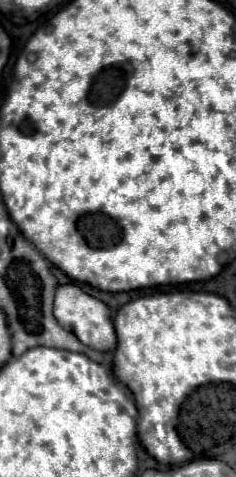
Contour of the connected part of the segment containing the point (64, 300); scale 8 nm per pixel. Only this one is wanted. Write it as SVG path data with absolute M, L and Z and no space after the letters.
M75 284L59 286L55 292L53 312L55 312L55 320L59 320L59 324L63 328L67 328L71 334L75 334L85 346L95 348L95 350L103 350L103 352L115 348L115 328L109 318L107 304L85 294L79 286L75 286Z

